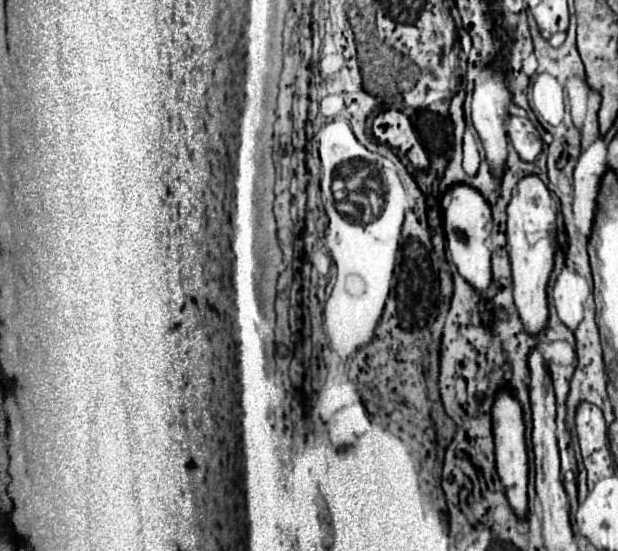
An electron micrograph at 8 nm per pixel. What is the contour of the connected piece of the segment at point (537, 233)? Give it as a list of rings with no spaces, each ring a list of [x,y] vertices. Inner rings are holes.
[[[526,176],[518,182],[518,192],[508,204],[508,230],[506,230],[506,248],[512,264],[514,280],[514,302],[520,314],[520,320],[528,334],[538,334],[548,328],[548,298],[546,288],[550,274],[554,270],[554,252],[556,252],[556,212],[552,210],[552,196],[544,182],[538,176]]]

